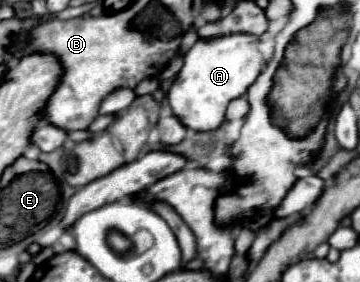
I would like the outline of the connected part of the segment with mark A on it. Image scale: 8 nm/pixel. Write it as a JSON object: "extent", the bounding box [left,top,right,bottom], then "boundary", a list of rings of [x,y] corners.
{"extent":[168,32,264,130],"boundary":[[[234,32],[208,40],[198,38],[198,42],[184,54],[184,66],[168,92],[168,104],[186,128],[214,130],[224,122],[228,102],[246,96],[262,68],[264,58],[258,50],[258,36],[254,34]]]}

